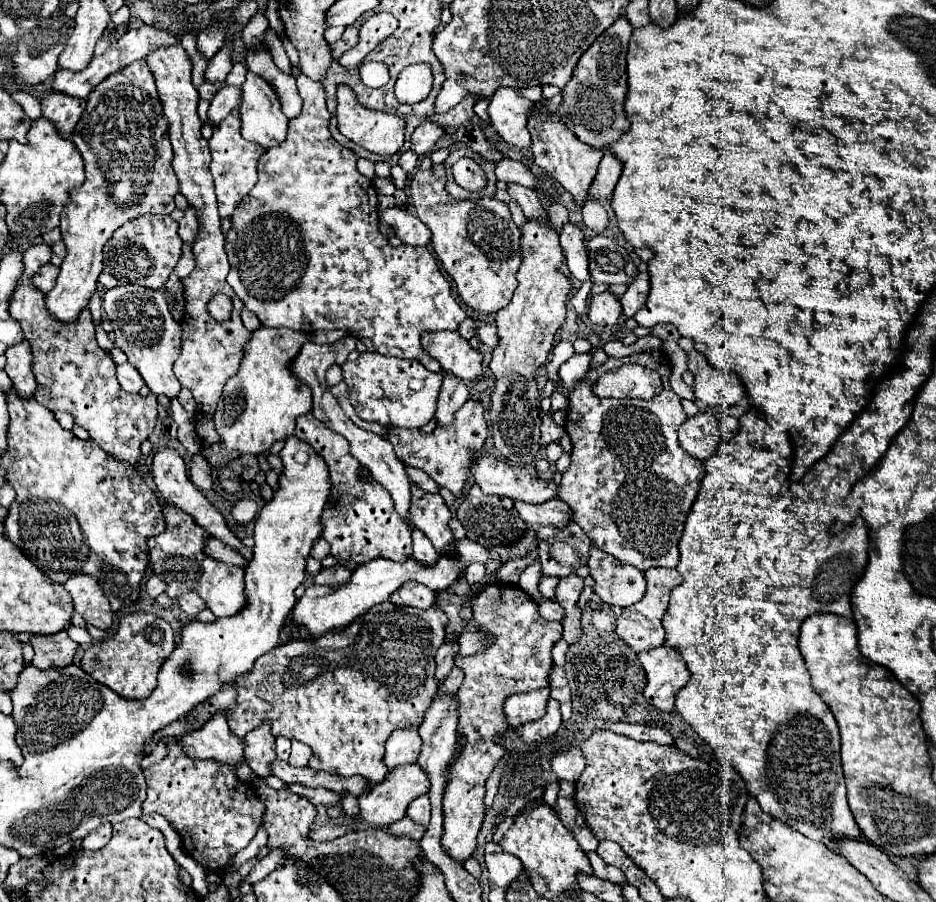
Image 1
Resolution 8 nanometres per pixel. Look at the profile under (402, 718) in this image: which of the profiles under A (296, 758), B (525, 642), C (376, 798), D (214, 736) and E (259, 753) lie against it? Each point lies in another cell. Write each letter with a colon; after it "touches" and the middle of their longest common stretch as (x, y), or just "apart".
A: touches (307, 745)
B: touches (446, 618)
C: touches (381, 780)
D: touches (231, 730)
E: touches (259, 725)

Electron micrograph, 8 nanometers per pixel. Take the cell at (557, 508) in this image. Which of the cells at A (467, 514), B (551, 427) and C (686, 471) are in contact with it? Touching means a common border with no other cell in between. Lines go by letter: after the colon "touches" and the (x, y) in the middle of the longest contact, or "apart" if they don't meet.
A: touches (519, 514)
B: apart
C: touches (567, 505)

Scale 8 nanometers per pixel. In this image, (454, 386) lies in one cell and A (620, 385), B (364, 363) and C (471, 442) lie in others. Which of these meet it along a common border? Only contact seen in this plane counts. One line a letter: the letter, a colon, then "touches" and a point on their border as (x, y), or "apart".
A: apart
B: touches (438, 395)
C: touches (454, 417)

